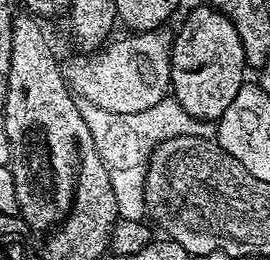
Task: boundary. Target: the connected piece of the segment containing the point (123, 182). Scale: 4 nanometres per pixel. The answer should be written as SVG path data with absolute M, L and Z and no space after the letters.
M167 96L156 102L151 109L139 113L119 114L105 110L102 106L81 99L78 102L80 115L90 129L94 146L104 166L115 194L118 215L124 220L140 220L147 215L148 209L144 198L146 169L150 167L150 156L155 146L168 138L208 137L213 139L215 127L209 121L198 120L187 114L178 100Z

